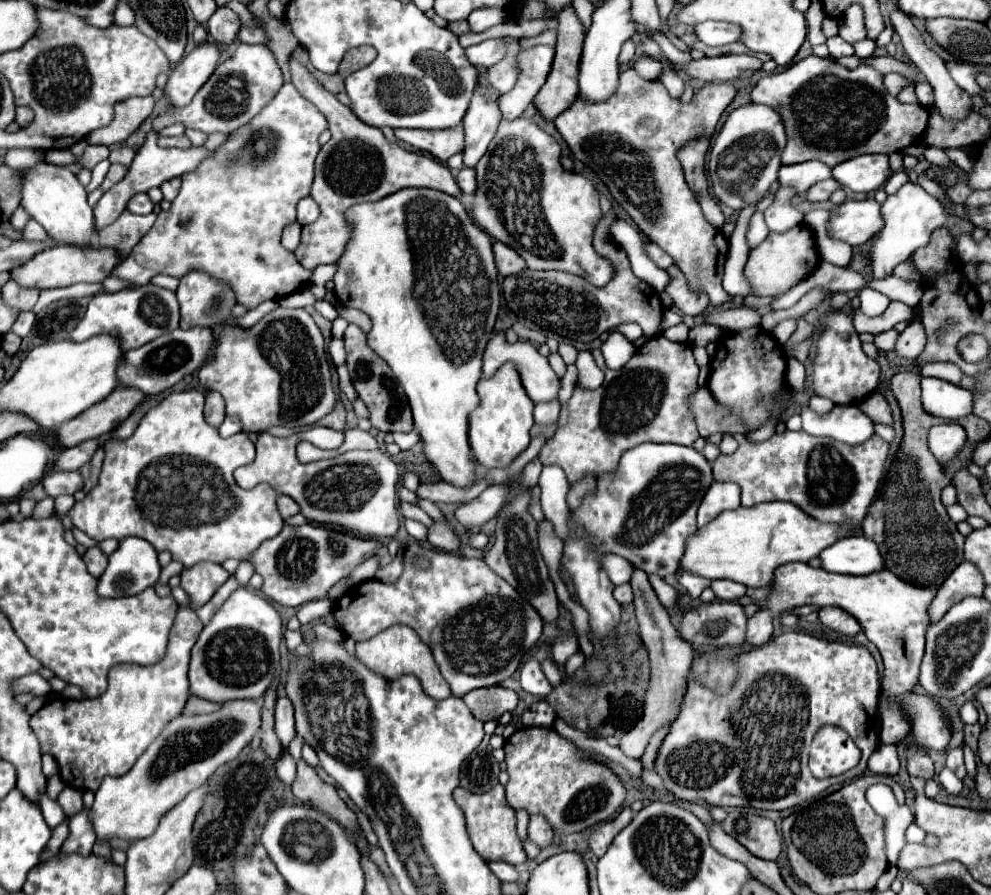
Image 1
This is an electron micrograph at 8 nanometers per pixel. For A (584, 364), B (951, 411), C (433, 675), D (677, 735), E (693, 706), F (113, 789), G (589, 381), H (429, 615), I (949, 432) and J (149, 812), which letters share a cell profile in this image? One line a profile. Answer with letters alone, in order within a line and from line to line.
A G
B
C
D E
F J
H
I

